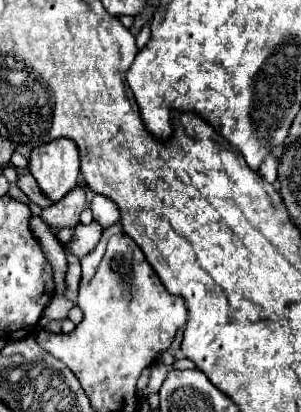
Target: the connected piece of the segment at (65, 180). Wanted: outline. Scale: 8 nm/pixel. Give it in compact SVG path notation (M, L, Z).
M68 138L52 140L36 146L30 156L30 174L36 178L42 192L58 202L80 178L80 152Z

